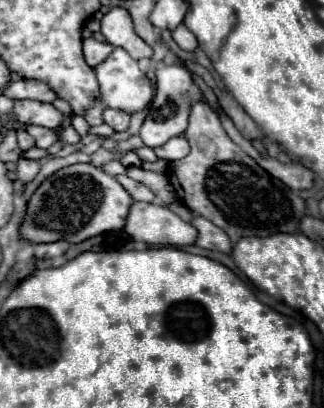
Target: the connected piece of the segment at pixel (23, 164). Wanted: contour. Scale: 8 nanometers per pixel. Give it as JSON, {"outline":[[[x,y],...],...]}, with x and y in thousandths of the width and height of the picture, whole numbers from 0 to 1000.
{"outline":[[[56,390],[56,414],[49,414],[49,429],[68,449],[93,449],[123,419],[123,395],[93,395],[93,390]]]}

